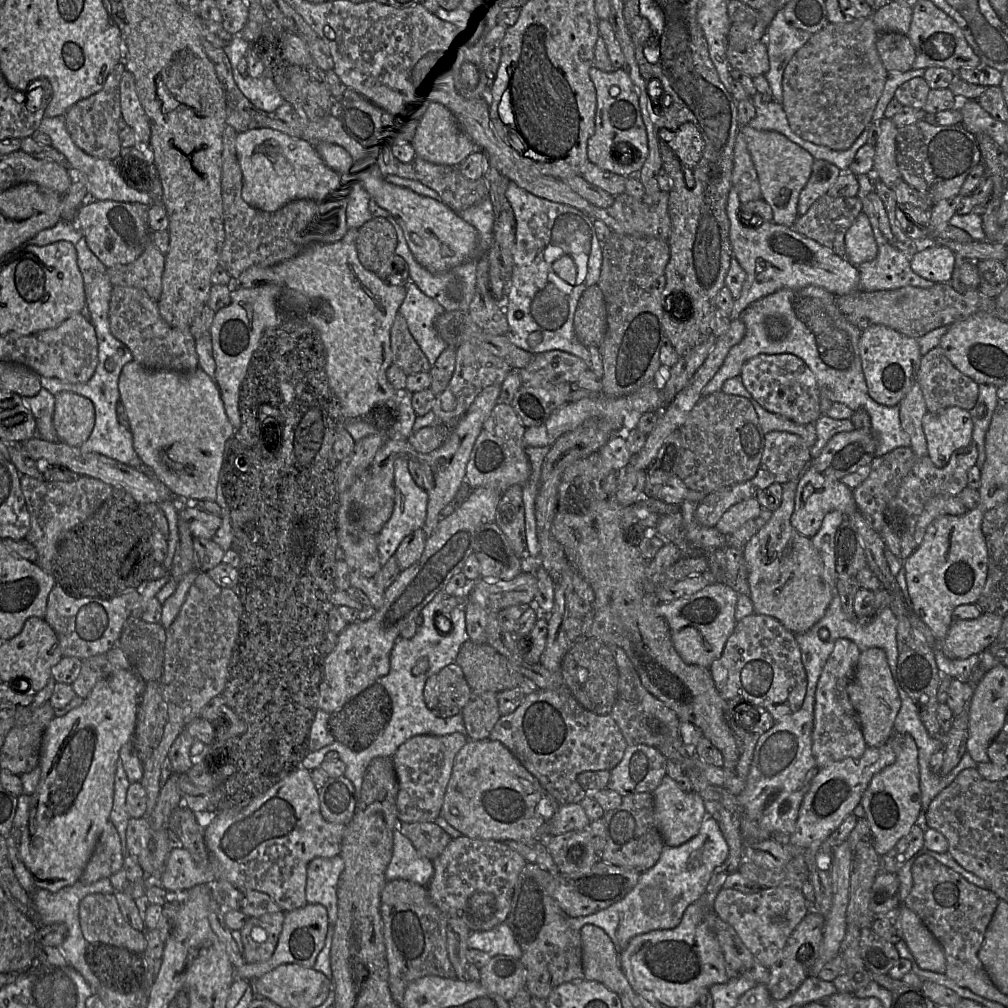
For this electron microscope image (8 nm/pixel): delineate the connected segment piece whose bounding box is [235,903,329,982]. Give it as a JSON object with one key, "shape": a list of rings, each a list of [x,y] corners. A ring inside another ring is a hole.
{"shape":[[[308,903],[302,908],[286,912],[283,928],[271,958],[264,962],[245,963],[235,969],[235,978],[255,982],[281,964],[299,964],[303,967],[313,968],[319,952],[324,947],[328,927],[328,912],[322,904]]]}

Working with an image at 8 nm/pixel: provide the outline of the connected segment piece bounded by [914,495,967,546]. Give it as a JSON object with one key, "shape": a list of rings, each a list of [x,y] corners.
{"shape":[[[937,495],[927,501],[916,523],[914,539],[917,546],[922,543],[929,525],[943,515],[962,515],[967,508],[958,496]]]}

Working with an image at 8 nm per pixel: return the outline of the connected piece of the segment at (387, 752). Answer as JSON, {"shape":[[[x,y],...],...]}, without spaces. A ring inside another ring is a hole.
{"shape":[[[440,591],[421,610],[420,616],[423,622],[416,634],[410,639],[400,636],[395,641],[390,654],[390,670],[387,675],[377,680],[377,683],[385,687],[393,702],[392,717],[383,733],[363,751],[353,751],[345,745],[334,741],[317,751],[309,752],[301,763],[302,768],[309,771],[319,768],[324,762],[326,754],[330,751],[336,751],[339,759],[346,765],[344,776],[352,782],[358,801],[365,771],[374,758],[392,757],[399,746],[413,736],[444,736],[457,732],[466,734],[462,713],[449,718],[440,718],[427,707],[423,695],[423,689],[427,679],[431,675],[438,674],[447,665],[456,663],[461,646],[469,640],[464,607],[454,608],[448,614],[444,615],[444,618],[441,620],[444,620],[446,624],[441,624],[443,626],[442,633],[435,625],[435,616],[442,612],[442,601],[448,597],[450,595]],[[421,659],[428,659],[429,669],[426,673],[415,676],[412,670]]]}

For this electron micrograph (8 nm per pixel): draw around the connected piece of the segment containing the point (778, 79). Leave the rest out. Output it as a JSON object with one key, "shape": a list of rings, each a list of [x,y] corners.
{"shape":[[[783,10],[776,13],[767,29],[765,43],[770,65],[765,73],[765,78],[769,83],[774,100],[781,104],[783,102],[782,79],[784,71],[793,55],[805,45],[811,36],[812,34],[809,32],[789,25]]]}

